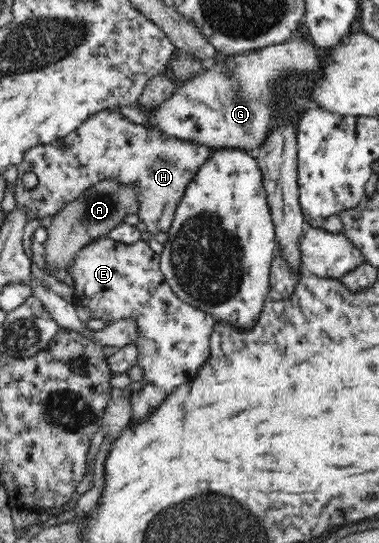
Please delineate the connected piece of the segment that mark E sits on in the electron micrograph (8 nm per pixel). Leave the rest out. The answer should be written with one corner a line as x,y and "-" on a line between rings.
108,236
94,239
84,248
80,248
80,252
76,252
76,256
72,258
72,265
66,270
74,279
75,296
80,298
80,306
90,308
93,318
102,318
112,323
124,318
136,321
139,332
134,342
139,348
137,365
143,369
143,382
146,384
143,393
131,396
131,422
144,420
144,416
150,416
176,386
192,380
200,370
200,366
208,360
211,334
217,319
210,313
184,302
172,290
161,272
159,254
150,248
147,241
124,244

